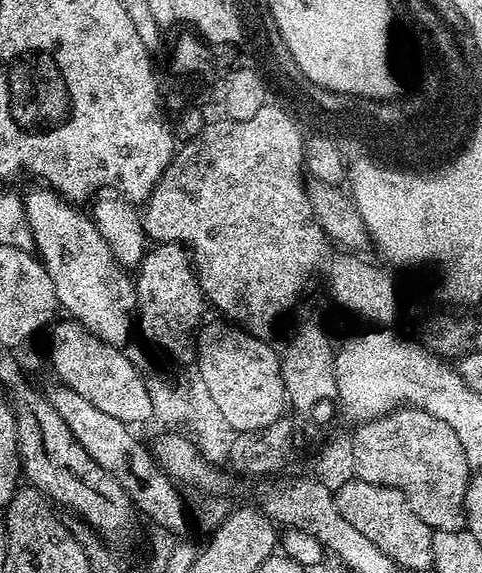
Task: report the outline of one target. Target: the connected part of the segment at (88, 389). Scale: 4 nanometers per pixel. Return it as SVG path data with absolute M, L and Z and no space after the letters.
M57 319L50 328L52 345L48 348L48 356L52 359L52 368L58 376L56 378L83 396L96 410L101 410L124 424L135 426L150 422L152 401L147 381L144 376L140 376L139 367L129 362L127 351L107 344L76 320L63 319Z

